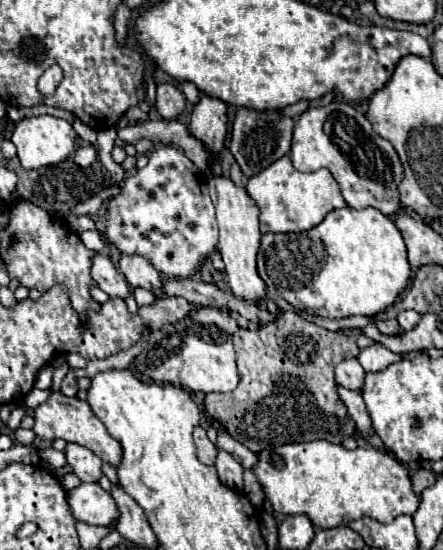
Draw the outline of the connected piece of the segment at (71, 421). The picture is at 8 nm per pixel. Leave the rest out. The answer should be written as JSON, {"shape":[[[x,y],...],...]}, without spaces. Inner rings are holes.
{"shape":[[[54,391],[46,403],[38,405],[34,409],[34,433],[44,439],[44,441],[54,441],[54,439],[64,439],[68,443],[78,443],[92,453],[96,453],[102,461],[112,463],[114,467],[122,459],[122,447],[116,439],[112,439],[104,427],[104,423],[92,413],[90,405],[86,401],[80,401],[76,397],[66,397],[60,391]]]}

